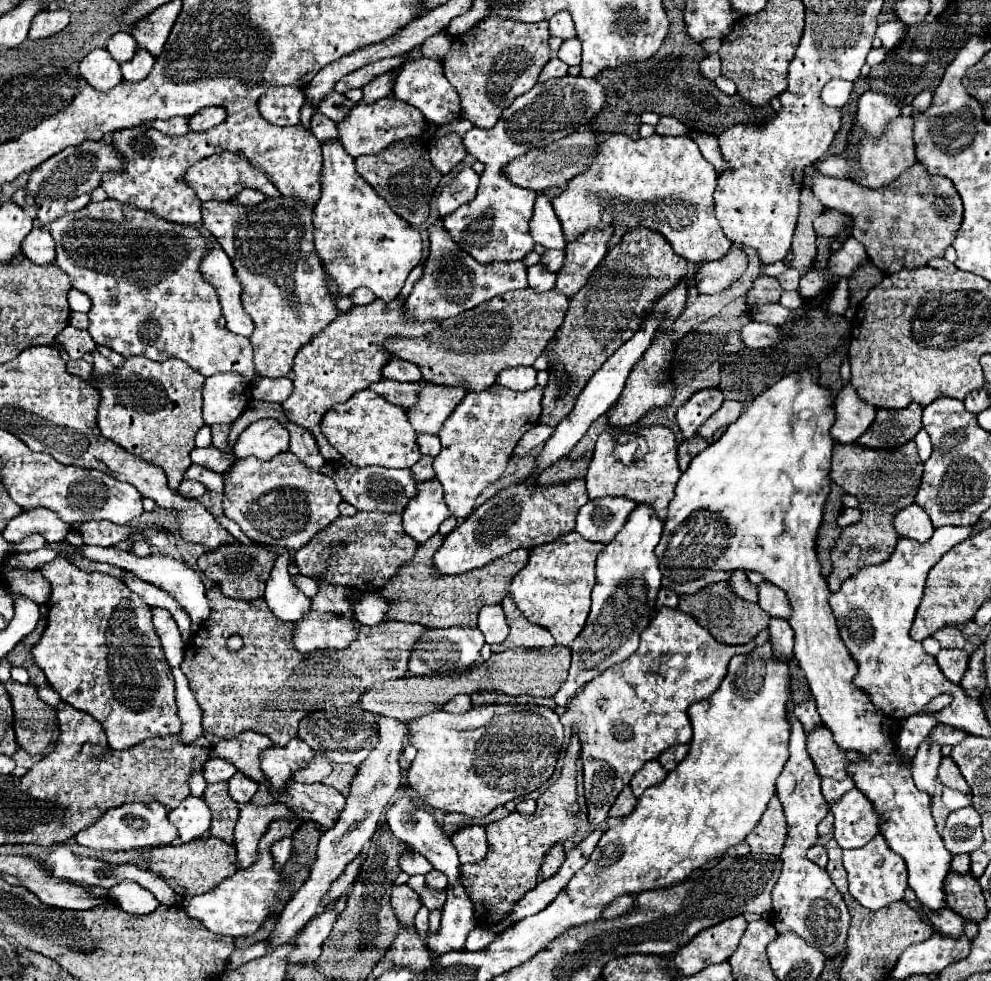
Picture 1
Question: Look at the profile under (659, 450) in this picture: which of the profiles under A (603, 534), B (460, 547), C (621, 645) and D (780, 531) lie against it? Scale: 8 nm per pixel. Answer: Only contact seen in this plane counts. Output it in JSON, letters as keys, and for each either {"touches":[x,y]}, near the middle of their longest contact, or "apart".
{"A":{"touches":[615,495]},"B":{"touches":[586,488]},"C":{"touches":[653,509]},"D":{"touches":[672,497]}}

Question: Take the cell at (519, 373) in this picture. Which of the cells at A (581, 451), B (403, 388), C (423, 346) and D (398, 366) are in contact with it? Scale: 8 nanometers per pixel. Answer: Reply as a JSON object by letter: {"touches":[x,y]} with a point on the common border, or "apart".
{"A":"apart","B":"apart","C":{"touches":[511,367]},"D":"apart"}

